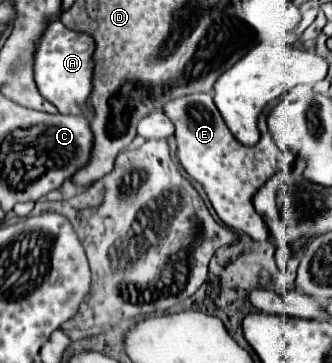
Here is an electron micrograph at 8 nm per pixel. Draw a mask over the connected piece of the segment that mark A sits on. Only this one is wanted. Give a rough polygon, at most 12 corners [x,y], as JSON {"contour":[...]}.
{"contour":[[49,24],[35,82],[61,114],[81,114],[93,38]]}

